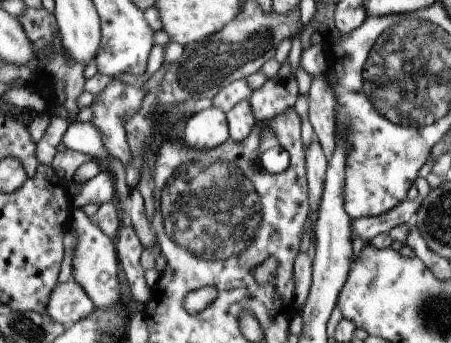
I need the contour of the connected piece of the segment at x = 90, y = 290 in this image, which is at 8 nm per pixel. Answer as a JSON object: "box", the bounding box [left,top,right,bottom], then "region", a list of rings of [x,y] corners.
{"box":[68,208,120,309],"region":[[[72,208],[68,229],[74,232],[74,238],[76,238],[70,260],[71,277],[80,285],[96,309],[108,308],[108,306],[118,304],[120,292],[116,279],[118,262],[113,247],[114,241],[102,234],[100,229],[90,222],[81,209]]]}

